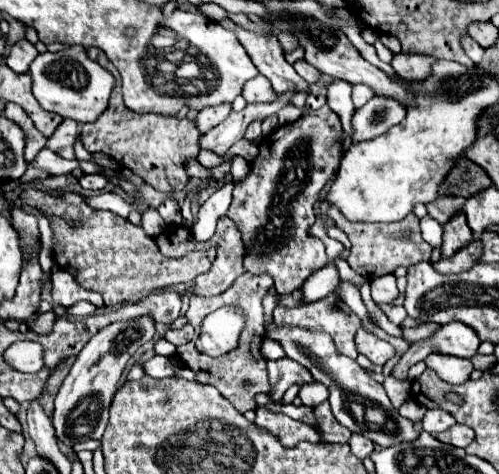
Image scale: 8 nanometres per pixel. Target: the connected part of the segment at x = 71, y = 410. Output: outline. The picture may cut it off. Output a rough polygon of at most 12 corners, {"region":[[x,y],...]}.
{"region":[[155,319],[115,321],[89,339],[55,397],[73,447],[103,437],[125,363]]}

